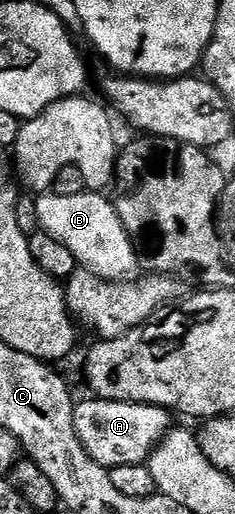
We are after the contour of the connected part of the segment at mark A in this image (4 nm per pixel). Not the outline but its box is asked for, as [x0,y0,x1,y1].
[75,400,173,471]

